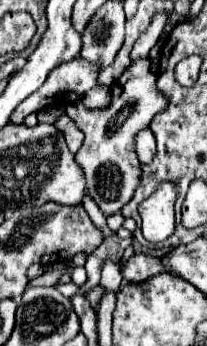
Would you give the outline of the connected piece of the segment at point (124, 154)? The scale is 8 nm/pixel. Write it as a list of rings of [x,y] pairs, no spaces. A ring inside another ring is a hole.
[[[138,58],[124,70],[124,74],[112,84],[112,104],[108,110],[86,110],[82,102],[74,102],[66,108],[66,114],[86,136],[82,148],[76,152],[76,162],[86,178],[86,190],[106,216],[120,212],[140,182],[142,170],[134,150],[134,134],[146,128],[154,114],[162,112],[168,104],[168,100],[156,90],[156,76],[148,66],[148,58]]]

